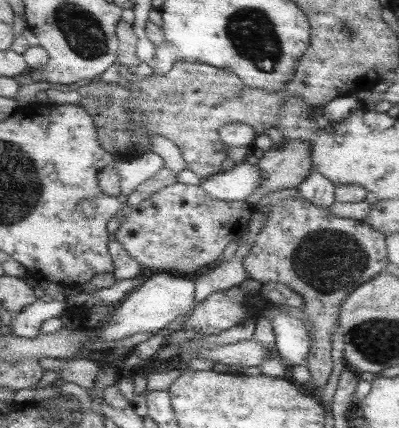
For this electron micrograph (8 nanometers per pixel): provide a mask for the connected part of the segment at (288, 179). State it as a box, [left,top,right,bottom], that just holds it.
[244,140,312,207]

